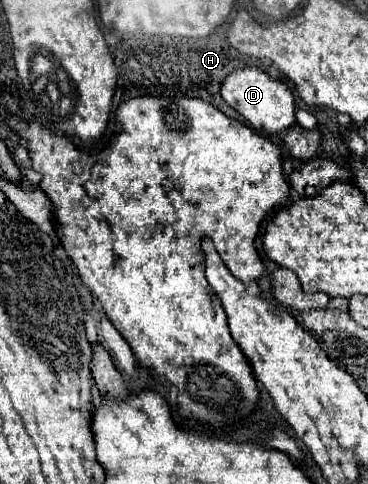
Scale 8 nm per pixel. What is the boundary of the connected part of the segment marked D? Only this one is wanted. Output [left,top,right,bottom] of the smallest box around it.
[220,67,294,135]

